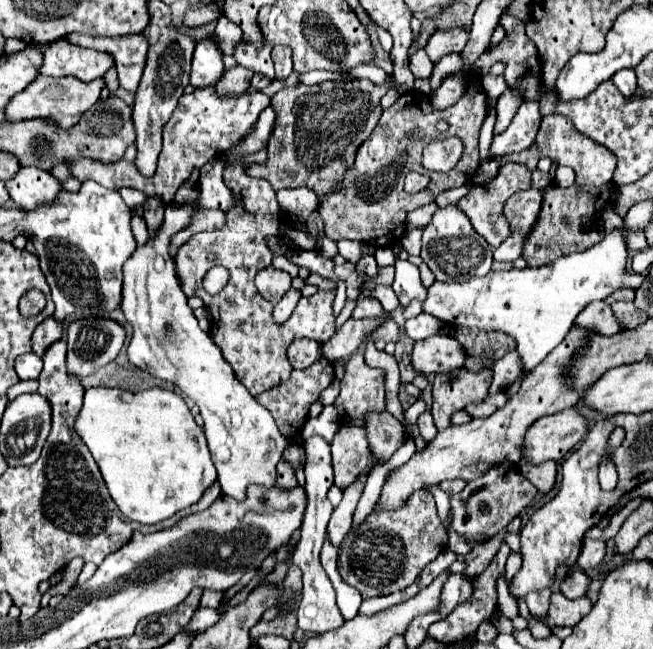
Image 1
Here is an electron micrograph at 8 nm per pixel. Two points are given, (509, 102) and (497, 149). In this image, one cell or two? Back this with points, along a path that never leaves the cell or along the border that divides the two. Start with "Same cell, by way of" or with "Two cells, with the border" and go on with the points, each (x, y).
Two cells, with the border (495, 136), (501, 134), (501, 132), (504, 132), (509, 127), (515, 114), (517, 114), (517, 110), (519, 110), (524, 101)

